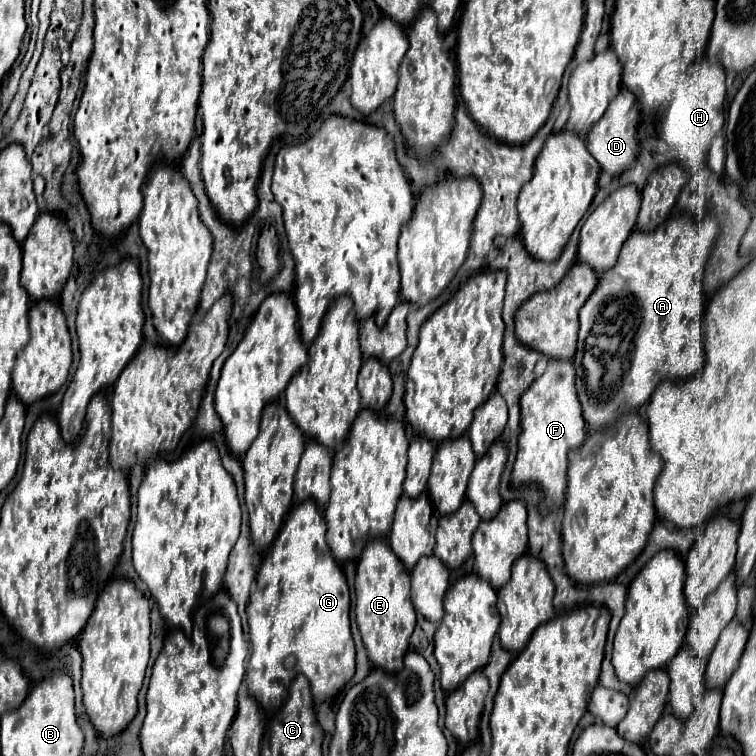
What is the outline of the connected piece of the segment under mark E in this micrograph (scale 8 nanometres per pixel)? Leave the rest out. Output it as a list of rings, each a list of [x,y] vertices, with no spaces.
[[[384,539],[372,541],[364,549],[364,557],[356,569],[356,621],[374,667],[386,673],[404,669],[404,655],[410,645],[410,635],[416,625],[416,611],[410,601],[410,575],[402,569],[398,557]]]

